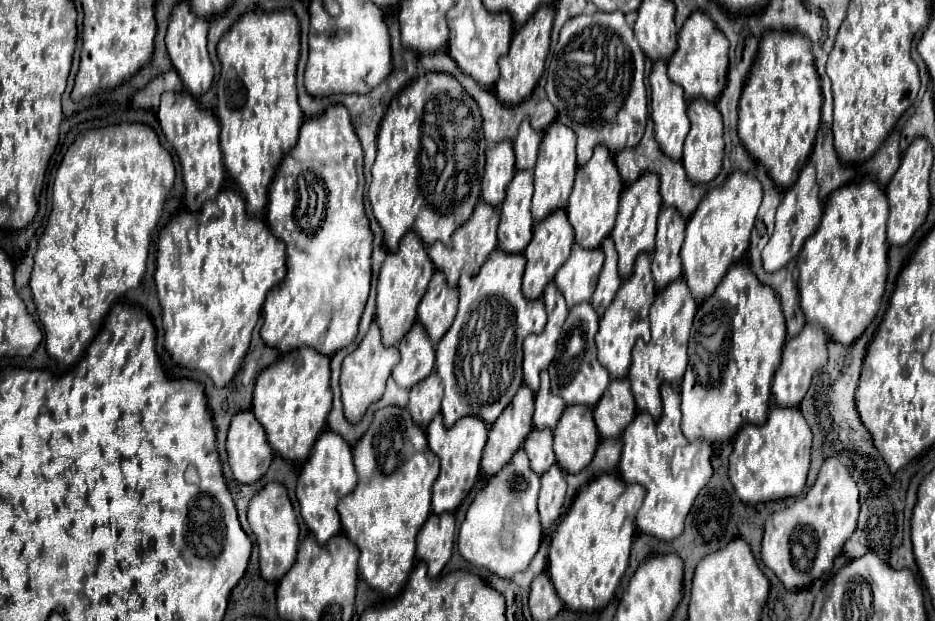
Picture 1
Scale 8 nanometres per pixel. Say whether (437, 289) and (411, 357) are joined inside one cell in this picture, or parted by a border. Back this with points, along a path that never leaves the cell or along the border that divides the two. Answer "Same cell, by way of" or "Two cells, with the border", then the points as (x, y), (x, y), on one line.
Two cells, with the border (417, 321), (420, 321), (420, 324), (424, 325), (424, 330), (428, 333), (429, 339), (435, 345)

